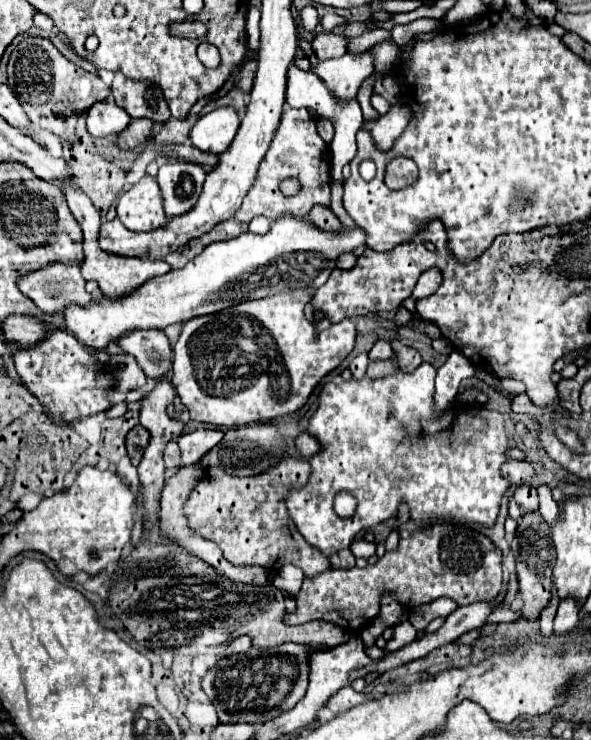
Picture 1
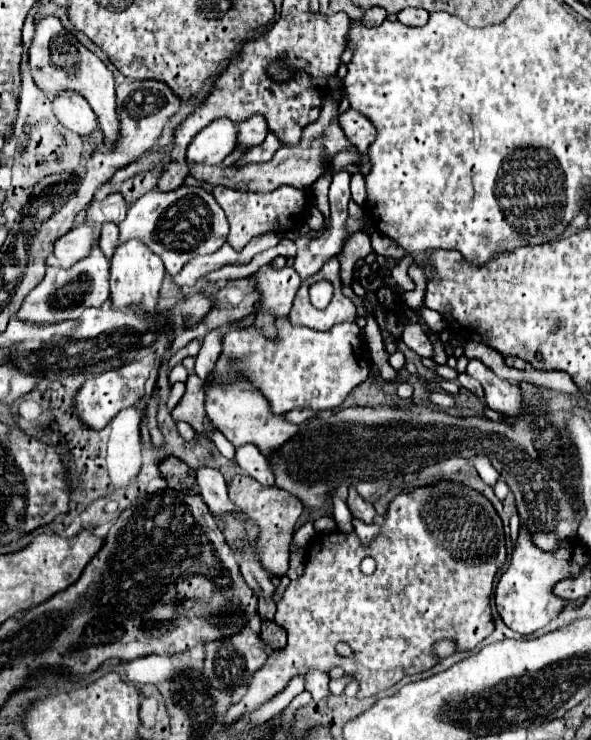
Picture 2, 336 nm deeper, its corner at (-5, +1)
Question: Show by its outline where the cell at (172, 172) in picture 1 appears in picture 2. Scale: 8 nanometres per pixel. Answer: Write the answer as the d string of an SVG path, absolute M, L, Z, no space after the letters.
M182 186L172 192L150 190L136 204L130 206L128 216L118 224L120 238L118 244L124 244L132 238L144 242L156 256L162 258L168 274L178 274L182 266L200 254L216 252L228 238L228 220L222 208L216 204L214 196L204 188Z

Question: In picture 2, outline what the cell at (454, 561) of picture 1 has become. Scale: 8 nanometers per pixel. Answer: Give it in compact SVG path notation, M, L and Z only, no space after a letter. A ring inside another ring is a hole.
M448 480L394 496L388 504L382 530L370 544L362 544L356 532L332 532L316 538L308 546L304 574L288 584L274 616L274 622L286 630L288 642L282 650L270 652L266 664L254 674L248 694L228 710L228 720L238 720L250 708L264 704L284 690L290 678L310 668L328 672L330 668L340 666L346 674L354 674L354 678L360 682L356 698L362 700L392 688L404 676L420 674L436 666L440 660L436 654L432 654L432 646L440 640L456 642L456 650L460 652L472 650L494 632L490 594L494 576L504 566L504 562L504 528L490 500L464 484ZM366 556L376 560L376 572L372 576L364 576L360 572L360 562ZM340 640L350 644L352 658L340 658L336 654L334 648Z

